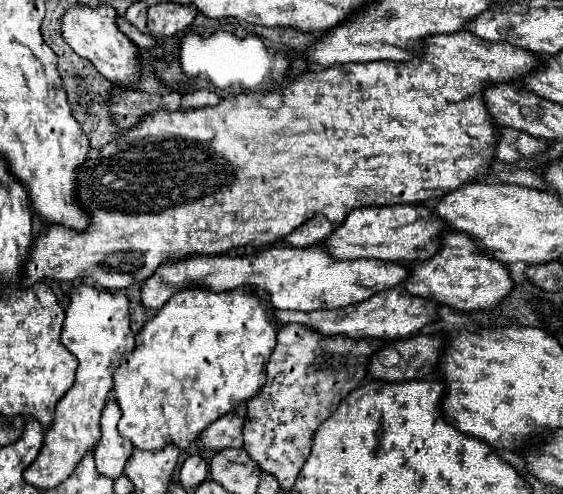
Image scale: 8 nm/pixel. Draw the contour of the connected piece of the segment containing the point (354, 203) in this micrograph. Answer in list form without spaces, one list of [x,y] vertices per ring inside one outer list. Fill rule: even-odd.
[[[457,31],[457,33],[449,33],[449,35],[433,35],[433,37],[425,37],[423,39],[423,49],[417,57],[409,59],[409,61],[371,61],[371,63],[345,63],[345,65],[337,65],[337,67],[329,67],[329,69],[323,69],[323,71],[307,71],[299,77],[295,77],[295,81],[291,81],[289,85],[281,85],[279,89],[279,95],[281,95],[281,105],[269,105],[269,97],[267,93],[271,91],[261,91],[261,93],[251,93],[251,91],[243,91],[243,93],[231,93],[229,97],[221,99],[219,105],[215,107],[197,107],[197,109],[177,109],[177,111],[167,111],[167,109],[159,109],[159,111],[153,111],[153,113],[147,113],[143,117],[139,117],[139,121],[129,129],[127,135],[119,137],[119,139],[113,139],[111,143],[107,143],[101,151],[99,151],[99,159],[93,161],[93,159],[85,159],[83,165],[79,165],[77,169],[77,187],[75,187],[75,193],[77,193],[77,203],[81,205],[81,209],[85,209],[85,213],[89,213],[89,225],[83,229],[83,231],[77,231],[77,229],[71,229],[71,227],[65,227],[65,225],[57,225],[57,223],[49,223],[39,235],[37,239],[33,241],[31,249],[29,249],[29,261],[25,263],[23,267],[23,275],[21,275],[21,289],[29,289],[31,285],[39,283],[39,281],[45,281],[45,279],[53,279],[53,281],[75,281],[75,279],[93,279],[97,285],[101,285],[103,289],[107,291],[117,291],[117,289],[123,289],[123,287],[129,287],[133,283],[141,283],[145,281],[147,277],[153,275],[153,271],[165,261],[165,259],[179,259],[179,257],[185,257],[185,255],[193,255],[193,253],[199,253],[199,255],[223,255],[227,253],[229,249],[233,247],[243,247],[243,245],[253,245],[253,247],[261,247],[261,245],[271,245],[275,243],[277,239],[285,237],[287,233],[291,233],[293,229],[297,229],[301,223],[305,223],[307,219],[311,219],[313,215],[321,213],[325,215],[333,225],[339,225],[343,221],[343,217],[355,209],[355,207],[371,207],[371,205],[397,205],[397,203],[431,203],[447,193],[451,193],[453,189],[461,187],[463,183],[469,183],[473,179],[477,179],[479,175],[483,175],[493,159],[493,147],[495,147],[495,123],[493,119],[489,117],[487,109],[485,109],[485,103],[483,103],[483,89],[489,87],[491,83],[499,83],[499,81],[517,81],[519,77],[523,77],[529,69],[537,67],[539,59],[537,55],[533,53],[525,53],[525,49],[517,49],[513,45],[505,45],[505,43],[489,43],[489,41],[481,41],[479,37],[473,37],[469,31]]]

